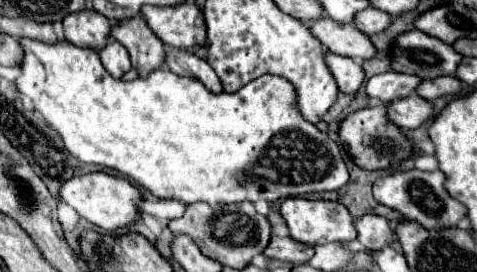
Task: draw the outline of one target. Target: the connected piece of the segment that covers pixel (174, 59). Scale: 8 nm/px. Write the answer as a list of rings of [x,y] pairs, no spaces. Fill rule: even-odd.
[[[166,48],[166,66],[178,74],[178,76],[190,76],[200,80],[210,92],[220,94],[222,86],[220,86],[220,78],[216,76],[216,72],[210,68],[210,64],[202,58],[198,58],[196,54],[188,52],[188,50],[176,50],[176,48]]]

